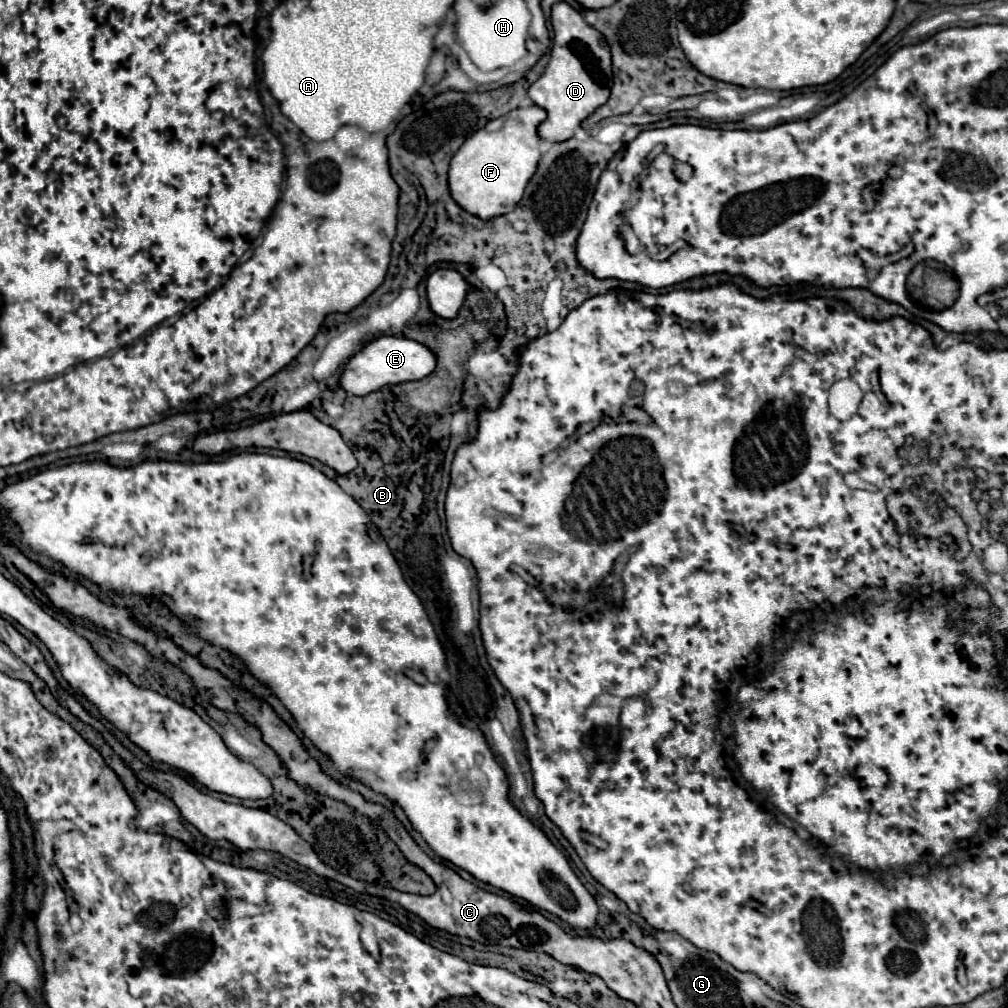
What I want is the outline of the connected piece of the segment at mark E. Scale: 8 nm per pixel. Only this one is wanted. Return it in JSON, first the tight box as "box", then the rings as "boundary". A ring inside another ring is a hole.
{"box":[341,335,435,395],"boundary":[[[381,335],[373,341],[369,341],[359,353],[355,353],[343,373],[341,373],[341,387],[349,395],[369,395],[385,385],[397,385],[405,381],[417,381],[433,373],[435,369],[435,355],[429,347],[425,347],[419,341],[407,339],[407,337],[393,337],[393,335]]]}

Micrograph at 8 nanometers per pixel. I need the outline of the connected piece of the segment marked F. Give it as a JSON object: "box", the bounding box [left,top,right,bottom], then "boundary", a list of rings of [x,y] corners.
{"box":[449,105,547,219],"boundary":[[[537,105],[513,109],[507,115],[493,119],[487,127],[469,137],[453,155],[449,167],[449,189],[453,199],[479,219],[493,219],[511,213],[539,165],[539,133],[537,127],[547,119],[547,111]]]}

